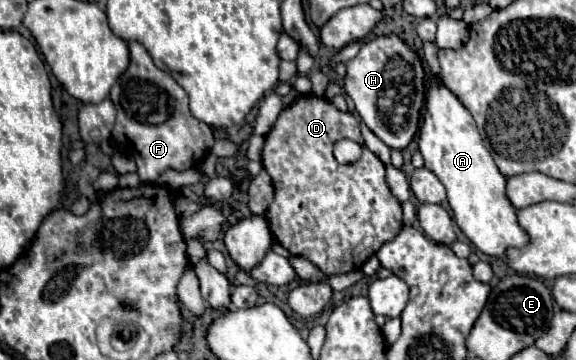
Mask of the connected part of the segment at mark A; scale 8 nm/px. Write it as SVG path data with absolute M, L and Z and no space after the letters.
M430 80L430 90L428 90L426 98L428 98L428 106L424 112L422 126L420 126L418 146L420 146L420 154L424 156L424 166L438 176L438 180L444 184L444 188L448 192L448 204L454 212L456 224L466 234L466 238L486 256L504 258L508 248L524 248L530 242L530 238L528 238L526 230L518 224L518 218L516 218L518 210L508 202L506 176L500 174L494 158L486 150L472 114L460 104L460 100L446 86L438 88L434 84L434 80Z

